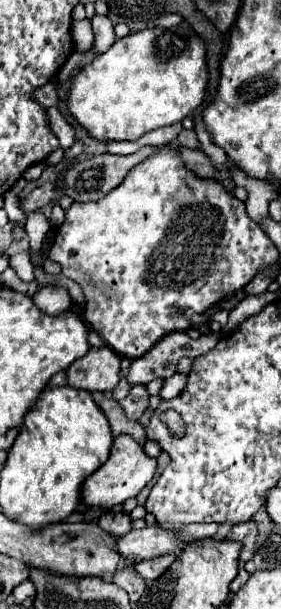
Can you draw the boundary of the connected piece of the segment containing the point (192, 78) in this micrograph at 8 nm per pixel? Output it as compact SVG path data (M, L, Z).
M188 25L170 29L152 27L118 39L106 53L98 55L90 65L82 67L82 71L72 81L68 107L76 121L86 127L92 137L106 141L134 141L152 129L178 123L184 117L192 115L194 109L202 103L206 87L208 65L204 39L198 37L196 31L192 31Z

